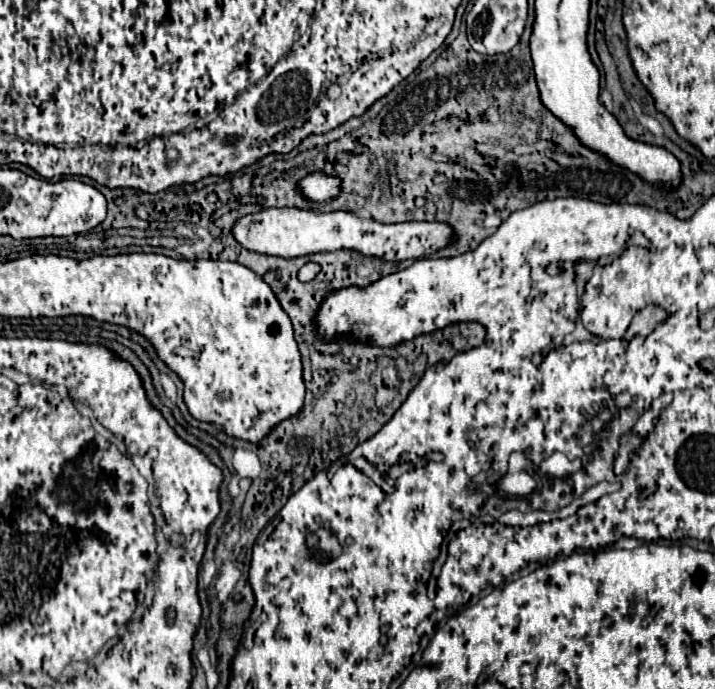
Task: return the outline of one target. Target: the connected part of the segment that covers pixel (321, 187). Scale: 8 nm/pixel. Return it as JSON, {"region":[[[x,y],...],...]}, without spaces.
{"region":[[[315,171],[315,173],[309,173],[307,177],[303,177],[297,183],[297,187],[305,199],[309,199],[313,203],[327,203],[341,193],[341,179]]]}

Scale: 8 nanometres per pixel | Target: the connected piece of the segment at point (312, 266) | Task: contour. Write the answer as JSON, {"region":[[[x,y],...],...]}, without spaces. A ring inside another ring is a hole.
{"region":[[[305,263],[301,269],[299,269],[299,279],[301,281],[311,281],[317,277],[317,273],[321,271],[321,265],[319,263]]]}

